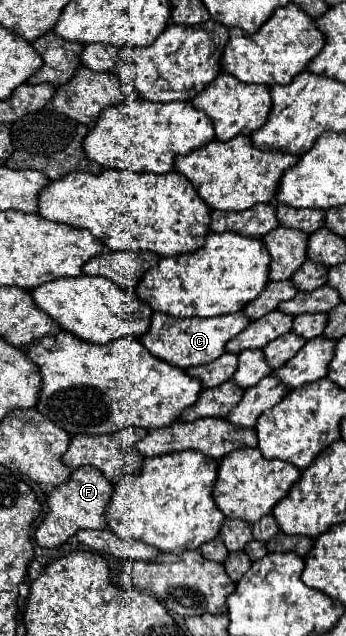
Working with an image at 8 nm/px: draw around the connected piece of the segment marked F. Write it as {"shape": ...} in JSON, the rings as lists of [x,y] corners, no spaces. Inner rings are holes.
{"shape":[[[80,467],[72,471],[72,479],[66,485],[56,487],[48,495],[48,513],[46,519],[36,529],[36,543],[40,547],[60,547],[80,529],[106,529],[106,505],[112,499],[114,485],[94,467]]]}

